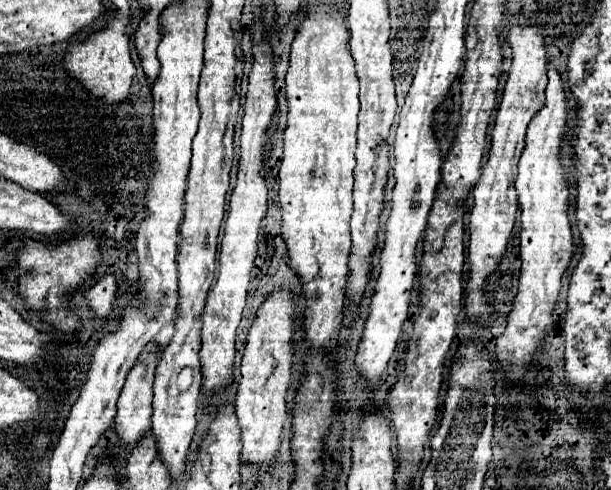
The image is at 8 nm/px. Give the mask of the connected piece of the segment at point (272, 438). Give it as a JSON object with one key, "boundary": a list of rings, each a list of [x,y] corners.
{"boundary":[[[287,287],[275,291],[261,305],[245,345],[243,361],[241,361],[241,381],[235,397],[237,419],[241,425],[241,441],[243,463],[249,463],[257,469],[271,467],[271,459],[277,455],[281,445],[283,423],[287,419],[287,387],[291,383],[291,359],[293,359],[293,295]]]}

